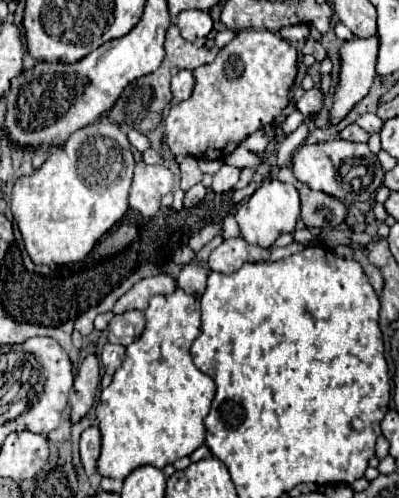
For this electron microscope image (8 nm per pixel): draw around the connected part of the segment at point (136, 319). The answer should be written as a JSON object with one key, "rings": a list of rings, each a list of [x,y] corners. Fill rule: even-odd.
{"rings":[[[139,310],[125,312],[123,320],[133,326],[133,338],[139,338],[141,332],[143,332],[143,328],[145,328],[145,316],[143,316],[143,312],[139,312]]]}

